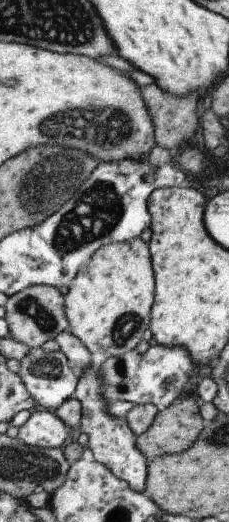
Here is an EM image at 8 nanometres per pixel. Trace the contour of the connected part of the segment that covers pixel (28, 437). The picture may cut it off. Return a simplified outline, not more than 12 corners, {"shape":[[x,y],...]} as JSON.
{"shape":[[40,409],[20,427],[30,447],[64,446],[72,429],[55,411]]}

